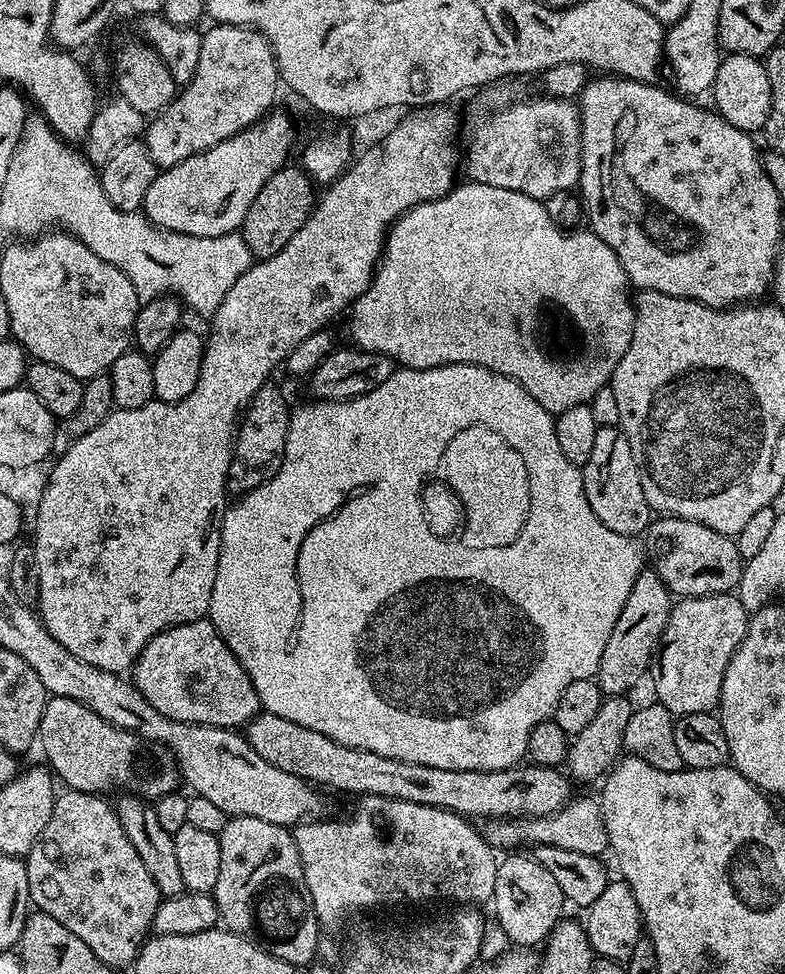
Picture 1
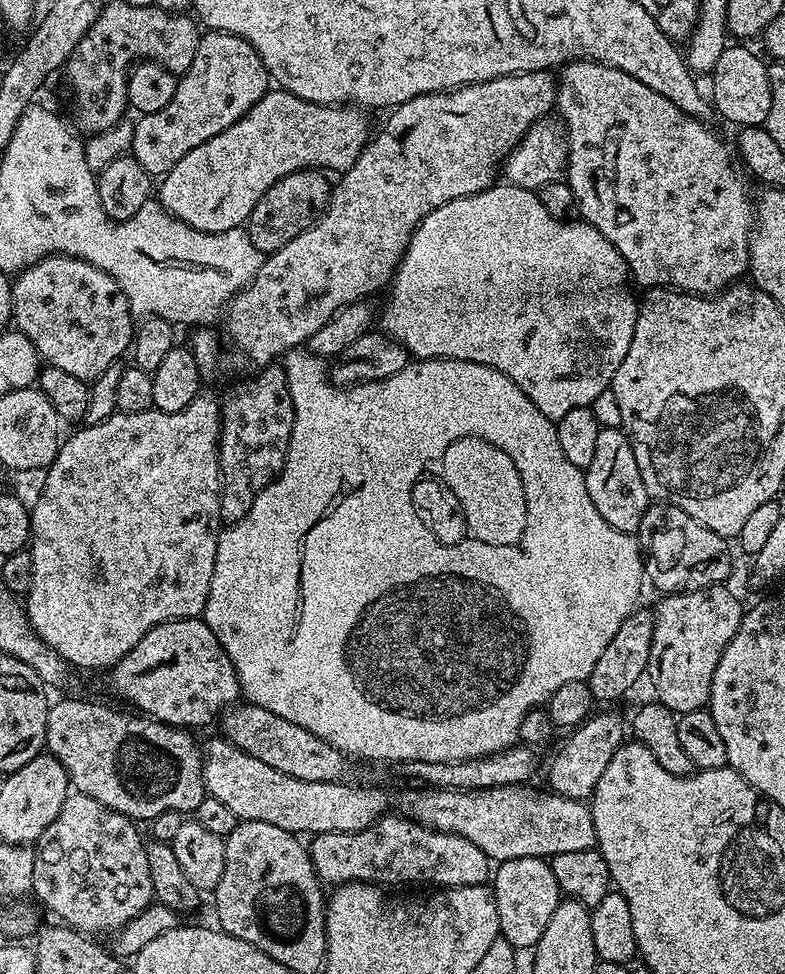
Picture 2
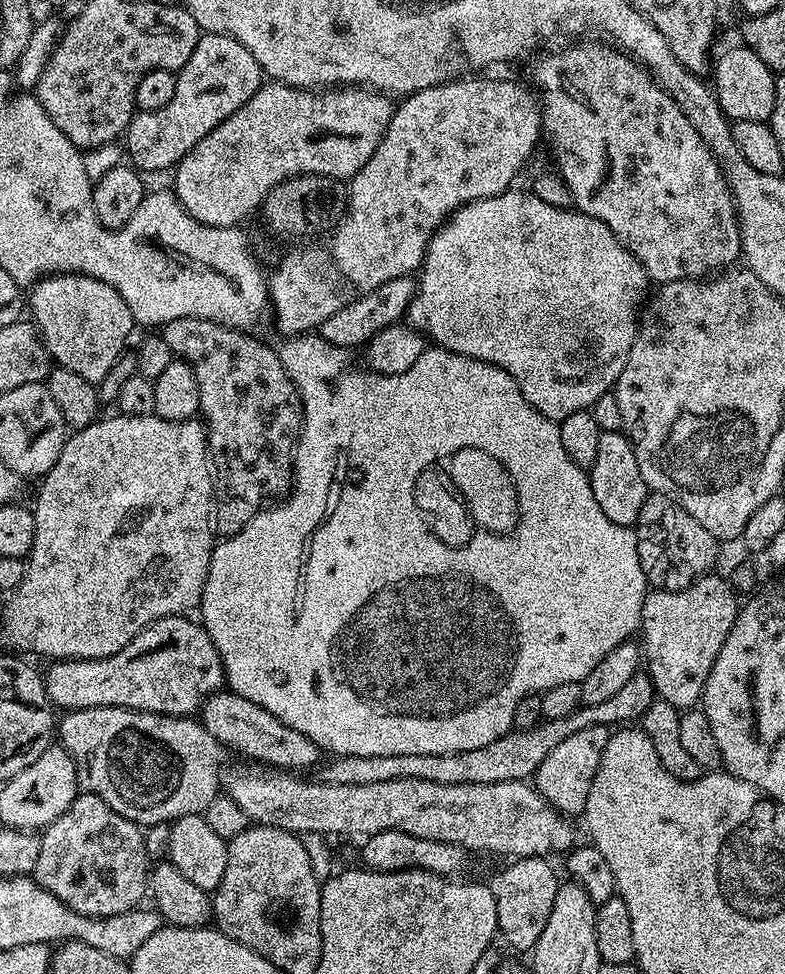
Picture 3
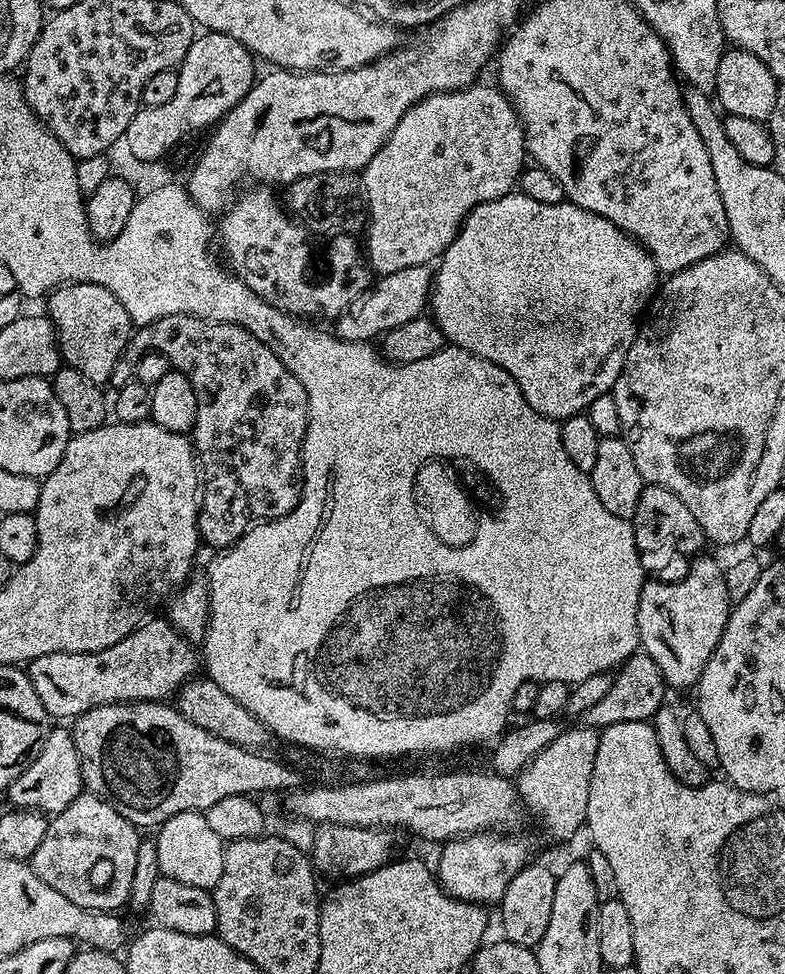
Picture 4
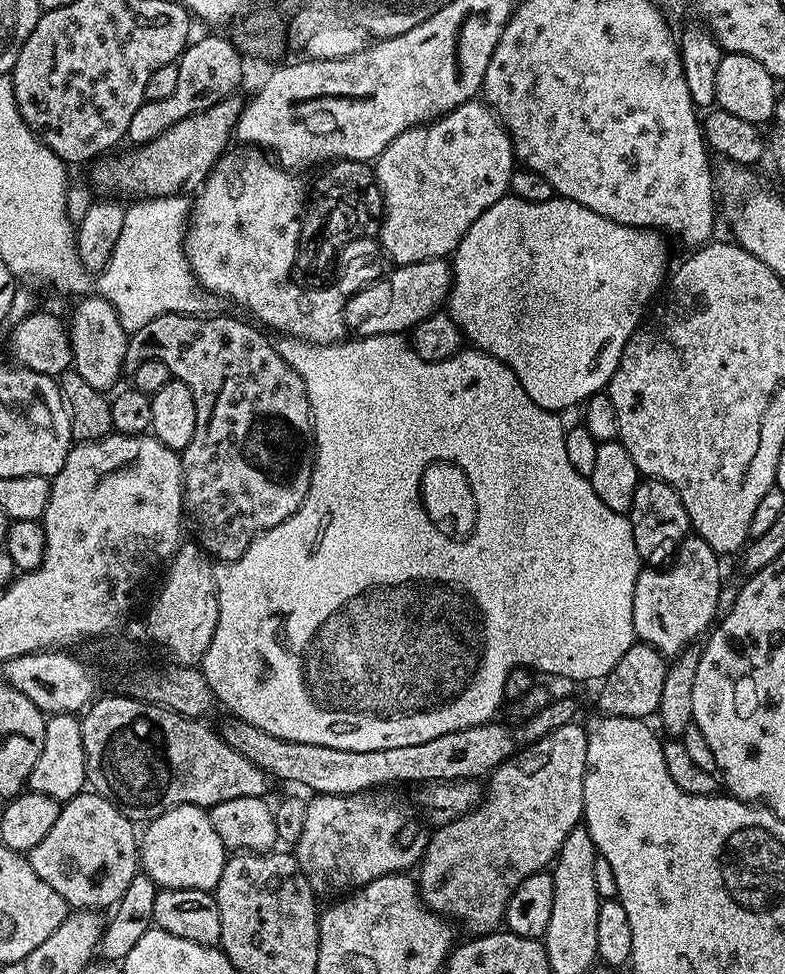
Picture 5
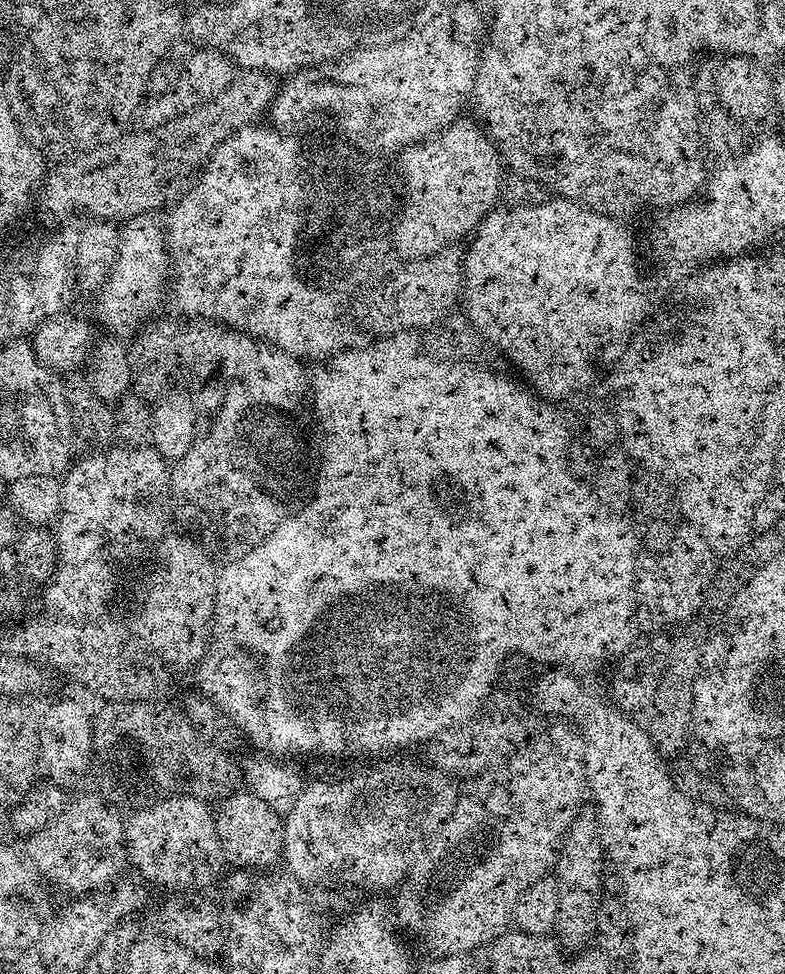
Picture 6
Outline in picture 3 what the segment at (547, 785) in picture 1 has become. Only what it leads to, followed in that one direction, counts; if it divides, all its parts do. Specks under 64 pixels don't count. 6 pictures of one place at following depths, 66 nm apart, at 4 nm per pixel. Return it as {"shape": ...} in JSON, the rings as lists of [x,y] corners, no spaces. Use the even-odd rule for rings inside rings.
{"shape":[[[221,690],[209,696],[198,713],[198,719],[204,729],[219,744],[224,745],[229,753],[237,752],[245,756],[245,761],[267,766],[272,770],[283,770],[288,774],[303,773],[303,768],[315,769],[322,760],[322,749],[306,734],[298,734],[294,726],[286,726],[270,710],[250,702],[250,698],[242,698],[237,692]]]}

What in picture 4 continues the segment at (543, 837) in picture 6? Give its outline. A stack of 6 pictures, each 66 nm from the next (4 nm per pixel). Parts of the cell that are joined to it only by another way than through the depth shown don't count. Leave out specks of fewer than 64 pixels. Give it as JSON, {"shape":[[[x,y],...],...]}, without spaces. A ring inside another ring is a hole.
{"shape":[[[565,727],[515,777],[520,803],[529,813],[540,819],[540,824],[556,840],[568,840],[585,827],[590,802],[590,778],[594,770],[594,754],[600,749],[600,732],[595,728]],[[495,831],[474,832],[471,836],[457,836],[447,841],[440,852],[440,861],[434,864],[434,871],[440,887],[454,898],[481,906],[495,905],[506,894],[510,878],[518,874],[529,863],[530,856],[524,848],[496,848]]]}

